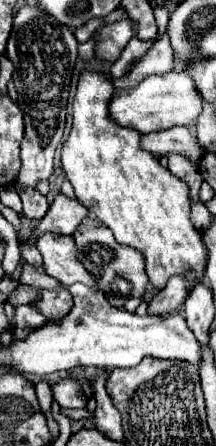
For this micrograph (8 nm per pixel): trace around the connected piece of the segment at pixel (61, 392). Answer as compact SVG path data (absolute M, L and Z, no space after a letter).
M71 376L61 378L59 382L51 384L51 394L53 394L53 400L61 408L85 408L85 404L87 404L87 398L85 398L79 382Z

